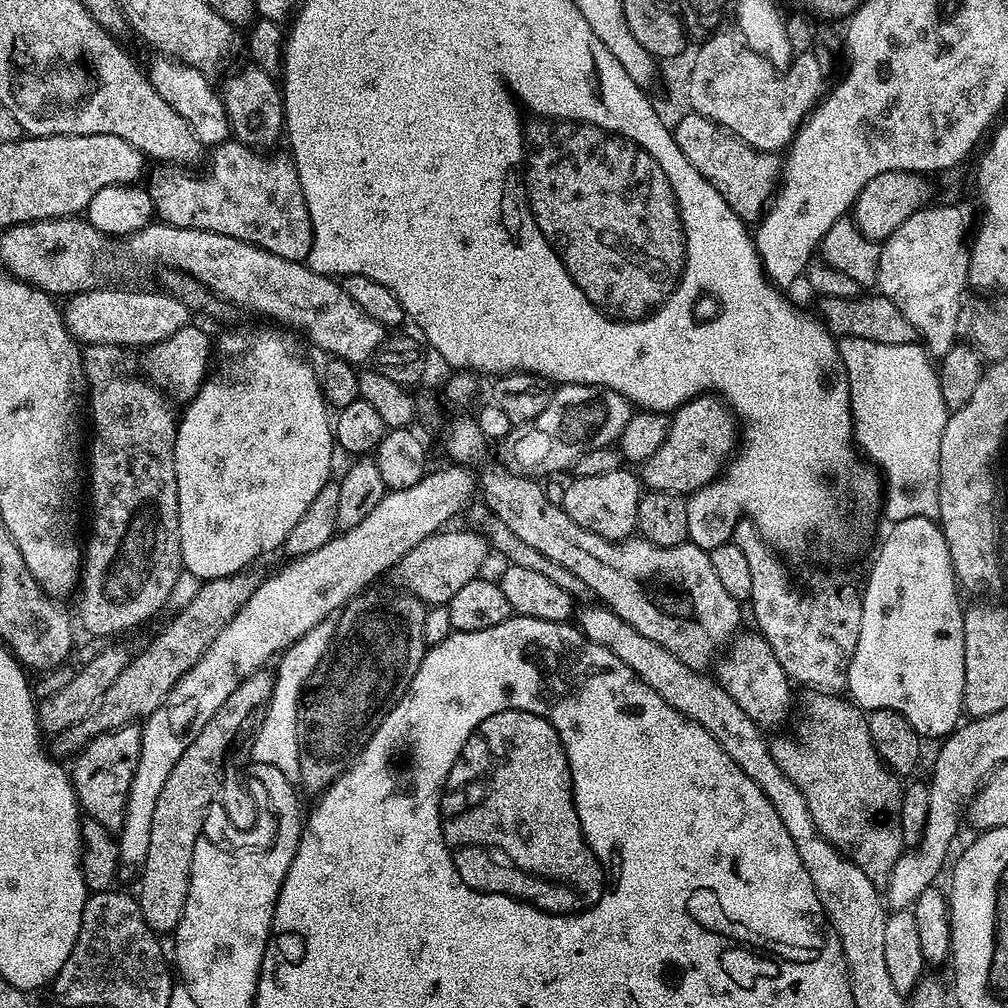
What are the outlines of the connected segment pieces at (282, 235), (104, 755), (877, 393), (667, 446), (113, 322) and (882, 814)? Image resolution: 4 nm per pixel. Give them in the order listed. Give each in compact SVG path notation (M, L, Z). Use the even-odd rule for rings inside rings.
M229 138L227 142L224 144L217 144L215 147L211 149L212 157L208 160L208 169L205 170L204 173L201 174L201 176L191 176L189 169L187 167L181 166L179 164L170 164L167 162L160 162L155 165L156 169L149 171L146 176L146 189L149 192L150 198L153 200L153 210L155 212L155 215L159 217L161 221L165 224L169 224L170 226L174 226L175 228L197 228L198 230L206 230L207 232L225 232L227 236L233 236L234 238L238 238L239 240L248 240L251 242L251 244L257 244L259 248L262 250L270 250L270 254L278 254L278 258L286 258L287 260L298 260L301 262L307 261L308 255L310 254L310 250L312 249L312 243L314 242L314 234L312 233L312 223L310 222L310 210L306 206L306 194L302 194L302 182L298 178L298 170L296 169L295 162L292 161L291 155L284 154L284 156L268 156L272 154L265 154L263 151L254 149L254 148L248 148L245 146L245 144L241 144L239 140L235 138Z
M139 723L127 724L116 728L113 732L103 732L95 736L85 748L80 749L75 757L76 765L70 768L72 788L76 791L76 799L83 815L94 822L102 822L106 830L118 834L122 830L122 822L126 818L126 798L130 794L130 782L134 782L134 770L138 770L138 750L142 750Z
M846 336L839 341L839 345L840 357L846 366L850 382L854 439L886 481L882 512L892 522L915 516L935 517L940 510L940 443L942 430L950 415L942 398L937 365L925 349L916 344L886 346L882 342L870 342L866 338Z
M698 395L671 413L666 442L639 469L639 479L645 489L687 497L724 471L737 444L738 420L732 409L719 395Z
M124 286L78 292L67 297L65 304L68 305L63 305L64 325L70 335L84 346L119 344L129 350L144 350L189 327L190 308L184 300L174 296L167 296L164 292L127 292Z
M812 692L804 704L804 721L796 728L796 740L771 741L774 762L786 774L806 800L814 826L848 859L861 868L872 880L887 881L894 870L894 862L905 851L906 841L900 833L901 781L891 772L878 754L870 738L865 713L840 694Z

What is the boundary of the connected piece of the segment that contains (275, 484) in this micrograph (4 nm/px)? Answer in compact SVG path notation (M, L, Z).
M280 326L256 328L253 332L228 332L218 340L218 356L221 356L220 369L213 371L205 379L198 394L187 405L188 408L179 417L176 425L176 445L174 446L174 466L178 482L178 530L180 531L180 563L183 571L197 577L200 582L217 580L223 576L232 576L235 572L245 571L259 556L279 549L286 534L294 530L298 518L306 514L310 502L318 495L322 486L330 483L328 476L332 472L332 448L334 449L334 424L330 419L330 409L320 389L320 377L317 369L312 369L310 361L304 357L304 348L295 340L291 331Z

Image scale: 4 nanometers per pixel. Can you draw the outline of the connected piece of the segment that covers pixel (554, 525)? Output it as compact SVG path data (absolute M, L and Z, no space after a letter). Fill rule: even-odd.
M488 468L484 473L479 473L478 492L479 495L484 495L481 496L483 503L487 504L495 516L502 518L502 522L506 522L510 531L518 534L522 542L538 550L538 554L550 558L550 562L558 562L558 566L566 566L570 574L578 574L578 578L582 578L582 582L586 582L586 586L594 590L597 601L603 607L618 614L622 622L634 626L634 630L650 638L650 642L658 642L658 646L670 650L670 654L686 662L686 666L696 672L707 673L717 663L718 654L723 653L741 631L742 604L741 601L730 598L730 593L722 586L718 574L714 574L714 566L710 566L710 558L705 549L691 542L663 548L654 546L643 538L617 541L602 538L586 530L586 526L578 526L578 522L574 522L574 518L570 518L570 514L566 514L561 505L550 502L539 479L521 476L505 468Z

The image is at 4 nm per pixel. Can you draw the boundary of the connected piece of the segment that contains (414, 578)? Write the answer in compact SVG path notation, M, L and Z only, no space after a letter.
M441 530L434 533L433 536L422 538L422 542L418 542L418 546L414 546L414 550L410 550L410 554L402 557L394 569L397 580L395 583L411 596L417 596L426 606L448 605L450 598L454 598L454 594L458 594L458 590L462 590L462 586L466 586L466 582L477 579L483 573L480 571L483 570L488 556L490 557L490 545L480 533L471 530L448 531L452 530Z

